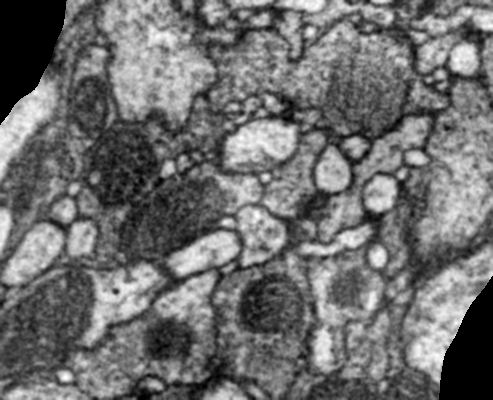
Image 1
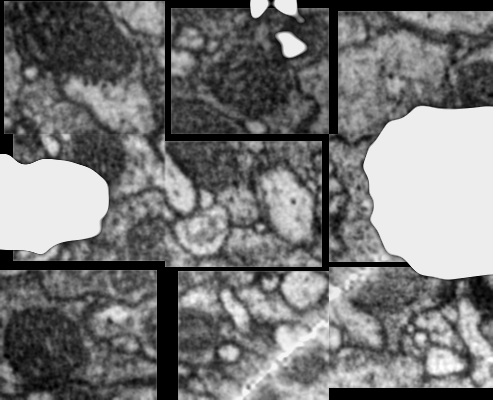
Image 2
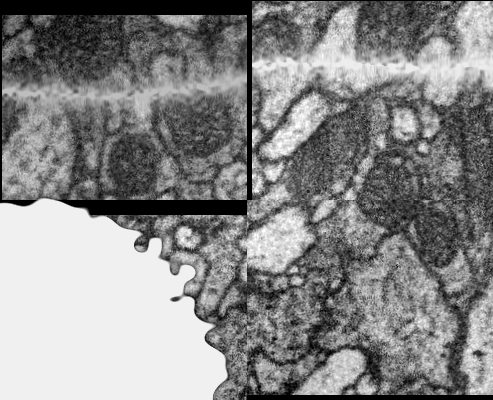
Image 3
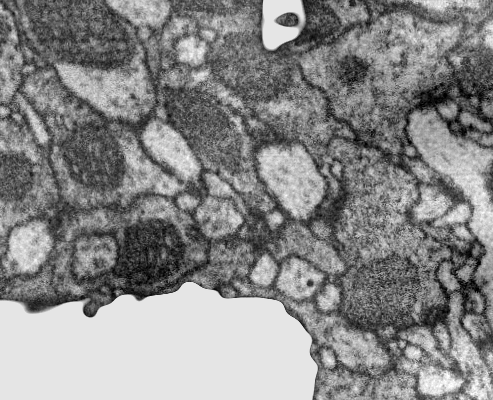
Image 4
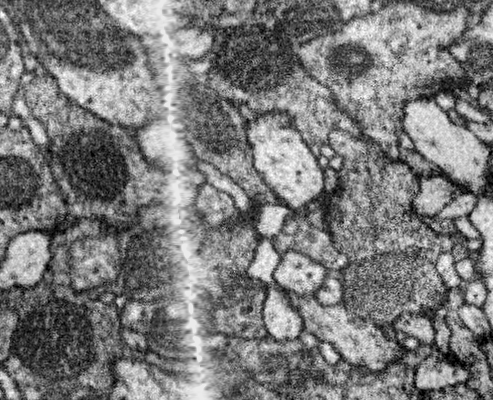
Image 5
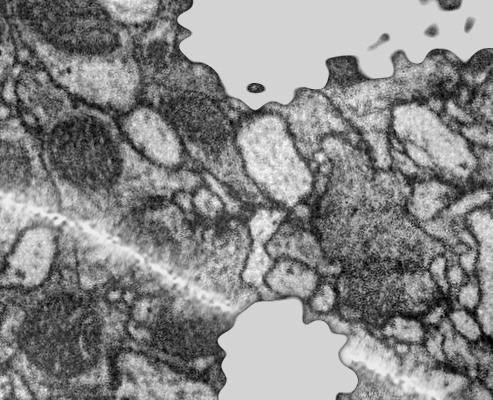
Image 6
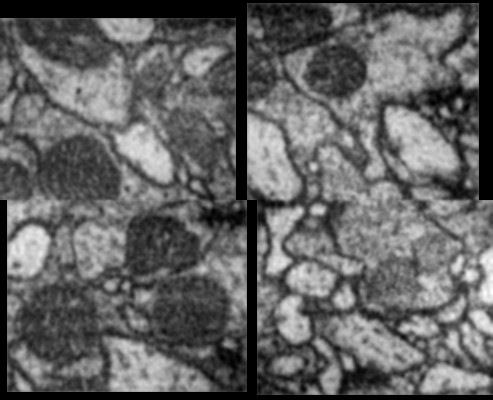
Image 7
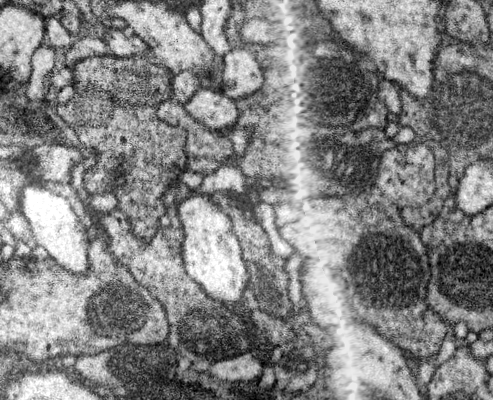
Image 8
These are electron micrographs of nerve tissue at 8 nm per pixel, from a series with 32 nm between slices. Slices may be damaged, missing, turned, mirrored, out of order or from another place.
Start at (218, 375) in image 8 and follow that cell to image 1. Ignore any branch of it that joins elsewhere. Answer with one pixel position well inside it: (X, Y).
(83, 234)

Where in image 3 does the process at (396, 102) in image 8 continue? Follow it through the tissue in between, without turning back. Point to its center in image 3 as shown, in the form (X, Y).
(114, 115)

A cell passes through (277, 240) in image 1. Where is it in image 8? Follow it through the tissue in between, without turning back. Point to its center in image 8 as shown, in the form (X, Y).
(284, 212)

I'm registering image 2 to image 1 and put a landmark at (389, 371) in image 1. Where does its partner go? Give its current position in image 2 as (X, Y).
(100, 386)

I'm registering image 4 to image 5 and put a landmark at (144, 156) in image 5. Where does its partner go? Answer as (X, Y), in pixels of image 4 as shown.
(142, 149)

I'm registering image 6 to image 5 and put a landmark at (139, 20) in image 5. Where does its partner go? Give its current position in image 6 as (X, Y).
(128, 10)

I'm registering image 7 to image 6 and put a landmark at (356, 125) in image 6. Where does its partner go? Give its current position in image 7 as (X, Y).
(350, 131)

